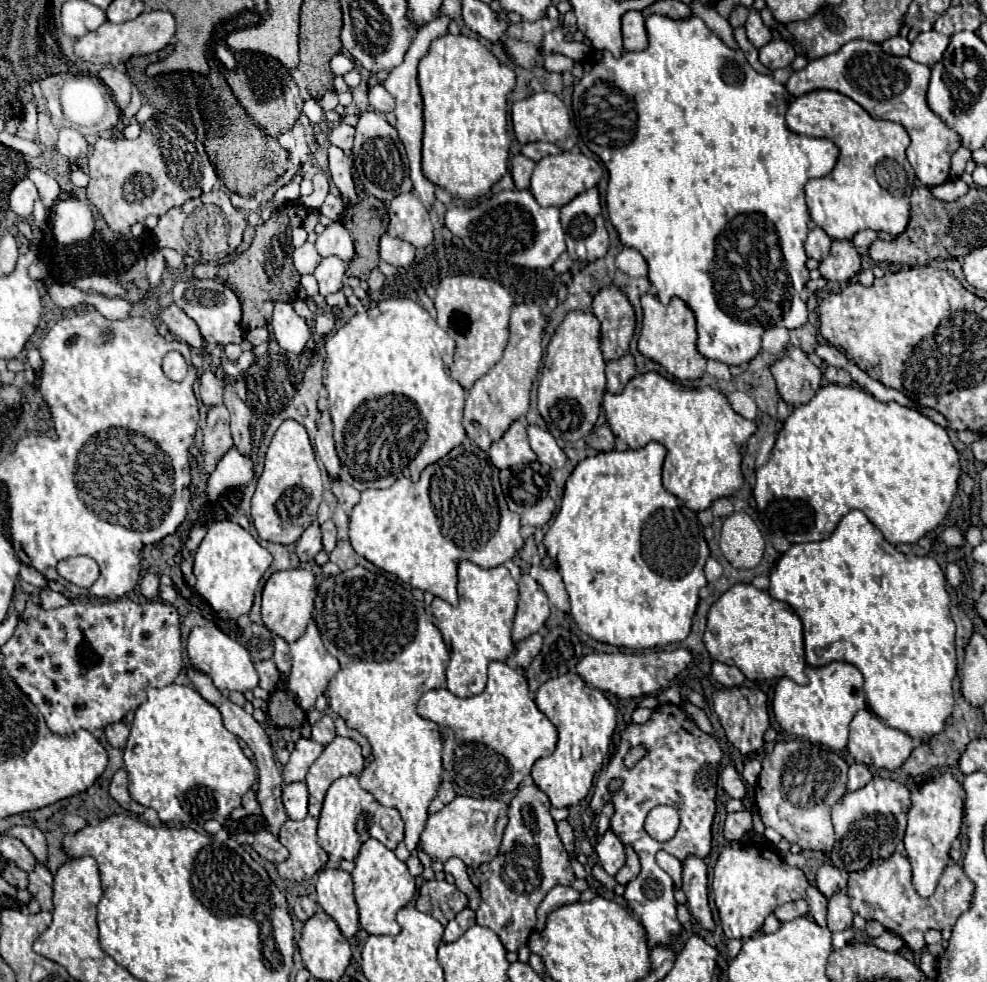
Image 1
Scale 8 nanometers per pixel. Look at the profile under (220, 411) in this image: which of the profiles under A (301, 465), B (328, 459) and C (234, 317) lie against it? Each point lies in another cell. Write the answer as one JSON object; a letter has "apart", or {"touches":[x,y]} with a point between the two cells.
{"A":"apart","B":"apart","C":"apart"}

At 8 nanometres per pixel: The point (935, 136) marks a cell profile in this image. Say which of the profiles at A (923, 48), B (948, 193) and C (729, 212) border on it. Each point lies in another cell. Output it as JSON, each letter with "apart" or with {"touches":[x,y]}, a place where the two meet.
{"A":{"touches":[918,62]},"B":{"touches":[941,183]},"C":{"touches":[788,91]}}

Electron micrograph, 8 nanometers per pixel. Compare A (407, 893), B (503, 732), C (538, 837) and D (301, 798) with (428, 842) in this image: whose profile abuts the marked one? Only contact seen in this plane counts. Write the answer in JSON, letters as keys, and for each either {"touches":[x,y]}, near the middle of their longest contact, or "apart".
{"A":"apart","B":{"touches":[483,797]},"C":{"touches":[501,840]},"D":"apart"}

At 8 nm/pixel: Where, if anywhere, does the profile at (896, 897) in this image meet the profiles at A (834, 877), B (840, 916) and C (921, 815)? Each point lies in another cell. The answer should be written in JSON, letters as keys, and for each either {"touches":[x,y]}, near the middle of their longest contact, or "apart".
{"A":{"touches":[846,883]},"B":{"touches":[849,903]},"C":{"touches":[911,879]}}

